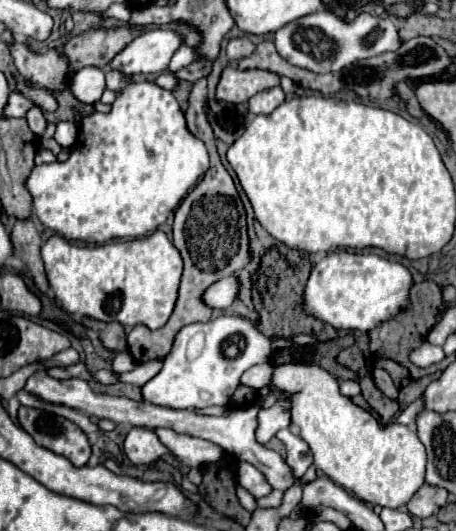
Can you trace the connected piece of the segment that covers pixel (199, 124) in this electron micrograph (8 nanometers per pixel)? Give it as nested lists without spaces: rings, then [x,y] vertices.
[[[204,77],[198,79],[190,91],[186,121],[188,121],[188,129],[204,141],[210,153],[210,169],[204,175],[204,179],[184,197],[174,217],[174,247],[180,251],[184,259],[184,275],[180,283],[180,295],[178,295],[176,309],[172,317],[168,319],[168,323],[156,331],[148,331],[144,329],[144,325],[136,325],[128,333],[128,349],[136,363],[164,359],[172,351],[174,337],[184,325],[208,321],[212,317],[212,309],[202,299],[204,291],[218,279],[232,275],[234,271],[240,271],[242,267],[246,267],[246,263],[250,263],[250,257],[252,257],[248,229],[246,229],[246,211],[238,197],[234,179],[224,169],[218,157],[216,137],[206,117],[206,79]]]

